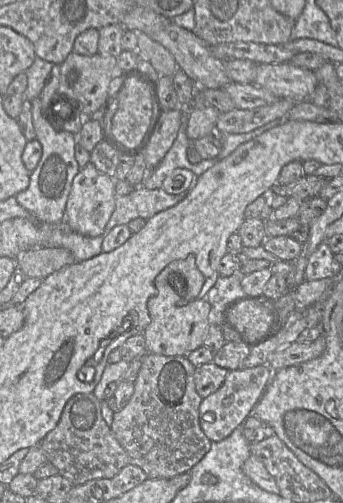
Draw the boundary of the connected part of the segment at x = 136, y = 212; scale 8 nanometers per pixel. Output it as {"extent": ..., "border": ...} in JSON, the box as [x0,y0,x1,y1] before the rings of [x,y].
{"extent":[105,186,192,233],"border":[[[139,186],[127,195],[116,196],[115,210],[106,225],[105,233],[137,218],[148,220],[183,201],[191,190],[192,187],[181,194],[173,195],[163,188],[150,190]]]}

